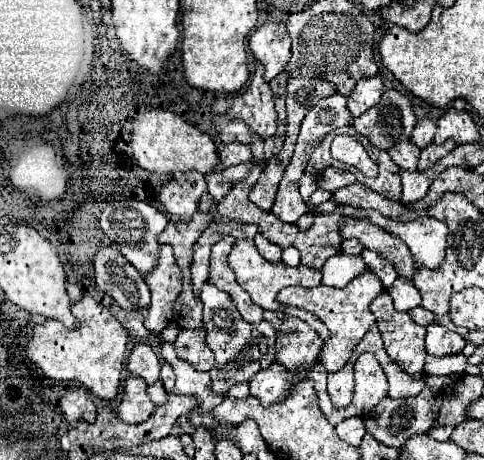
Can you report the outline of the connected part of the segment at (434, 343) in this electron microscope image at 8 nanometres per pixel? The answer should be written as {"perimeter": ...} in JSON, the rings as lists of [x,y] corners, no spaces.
{"perimeter":[[[432,322],[428,326],[426,334],[426,350],[432,356],[446,356],[446,354],[456,354],[466,346],[466,340],[458,332],[450,332],[442,324]]]}

